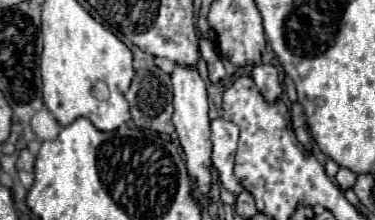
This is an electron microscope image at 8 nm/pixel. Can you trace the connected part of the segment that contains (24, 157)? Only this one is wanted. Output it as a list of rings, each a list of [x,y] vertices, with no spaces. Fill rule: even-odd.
[[[24,147],[20,151],[20,157],[18,157],[18,163],[16,163],[18,169],[24,169],[24,171],[32,171],[34,169],[34,155],[30,153],[28,147]]]

